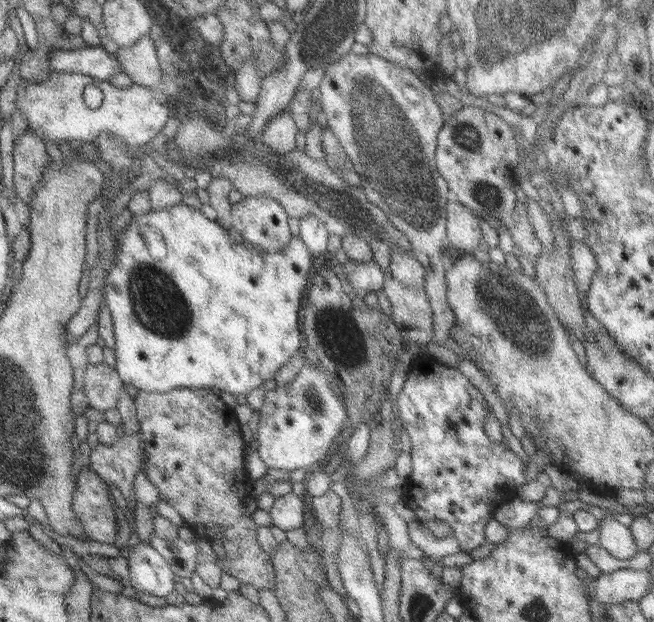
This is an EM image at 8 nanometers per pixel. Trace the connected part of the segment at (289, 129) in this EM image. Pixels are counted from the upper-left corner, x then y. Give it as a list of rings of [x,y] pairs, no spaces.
[[[285,110],[267,122],[263,131],[258,134],[257,140],[267,146],[273,155],[287,155],[295,151],[295,134],[295,122]]]

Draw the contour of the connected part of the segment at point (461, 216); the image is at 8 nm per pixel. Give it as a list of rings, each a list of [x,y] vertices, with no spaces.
[[[447,202],[445,245],[459,250],[463,256],[472,256],[482,237],[478,219],[462,204]]]

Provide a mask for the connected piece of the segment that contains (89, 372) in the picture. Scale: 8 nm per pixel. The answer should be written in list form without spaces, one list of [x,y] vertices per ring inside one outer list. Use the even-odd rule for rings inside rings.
[[[104,362],[88,364],[83,371],[81,388],[83,388],[87,404],[93,410],[103,412],[115,408],[123,386],[114,369]]]

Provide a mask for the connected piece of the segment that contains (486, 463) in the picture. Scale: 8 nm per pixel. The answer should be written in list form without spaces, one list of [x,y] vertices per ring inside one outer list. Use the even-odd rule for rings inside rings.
[[[423,354],[416,356],[406,375],[407,379],[403,380],[402,389],[396,398],[402,428],[405,428],[405,432],[407,432],[409,442],[411,443],[411,452],[409,453],[411,458],[411,472],[405,477],[406,483],[404,487],[407,498],[410,498],[408,507],[414,511],[416,520],[419,522],[433,522],[434,520],[444,522],[448,528],[450,528],[449,536],[453,535],[456,537],[459,550],[464,552],[473,550],[473,548],[477,548],[481,546],[481,544],[486,543],[483,528],[485,528],[486,523],[490,520],[490,516],[492,516],[496,507],[500,503],[514,499],[517,496],[515,489],[525,483],[523,471],[526,465],[515,453],[504,448],[497,449],[495,444],[487,438],[487,435],[483,432],[483,423],[486,421],[486,416],[491,413],[489,407],[485,399],[483,399],[483,396],[469,383],[469,380],[461,374],[457,368],[438,363],[429,354]]]

